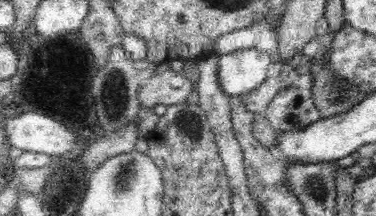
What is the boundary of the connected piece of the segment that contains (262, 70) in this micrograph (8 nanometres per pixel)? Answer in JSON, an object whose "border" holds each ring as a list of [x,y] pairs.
{"border":[[[240,49],[240,51],[234,51],[234,53],[228,55],[221,55],[217,72],[221,89],[230,99],[247,95],[251,90],[260,87],[266,81],[268,67],[274,61],[275,58],[272,58],[270,54],[256,49]]]}

